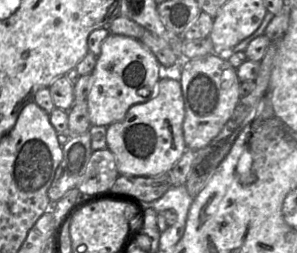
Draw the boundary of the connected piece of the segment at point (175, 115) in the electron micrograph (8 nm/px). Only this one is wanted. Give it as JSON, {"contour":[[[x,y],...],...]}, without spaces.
{"contour":[[[162,78],[151,99],[131,106],[122,121],[107,127],[107,148],[114,154],[119,175],[158,176],[170,172],[187,148],[183,136],[184,117],[185,107],[180,80]]]}

